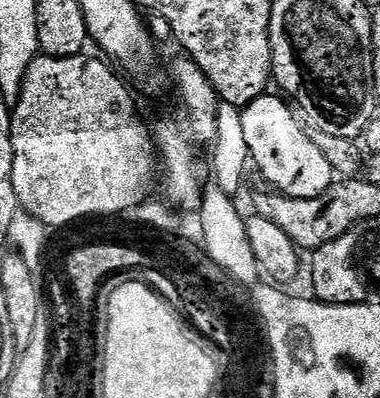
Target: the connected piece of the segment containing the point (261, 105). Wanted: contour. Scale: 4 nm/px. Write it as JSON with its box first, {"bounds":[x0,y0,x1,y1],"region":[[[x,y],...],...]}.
{"bounds":[241,95,334,198],"region":[[[272,95],[259,96],[253,104],[241,111],[243,133],[246,134],[251,163],[260,167],[261,174],[273,184],[269,185],[279,195],[318,198],[334,183],[330,162],[326,162],[322,150],[318,150],[318,146],[310,142],[305,125],[298,119],[297,113],[292,113],[287,108],[289,105],[279,95]]]}

